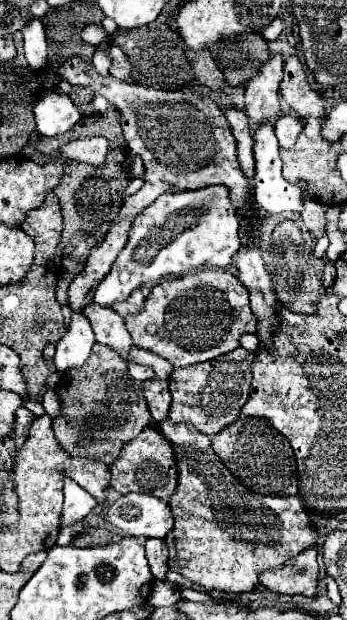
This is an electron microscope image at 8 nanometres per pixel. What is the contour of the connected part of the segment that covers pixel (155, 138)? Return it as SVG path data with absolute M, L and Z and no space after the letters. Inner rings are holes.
M69 57L65 63L59 65L57 73L43 75L41 77L43 87L47 89L53 87L57 77L67 79L71 85L89 85L93 91L105 95L107 101L119 109L119 113L129 123L129 127L125 127L127 147L143 157L147 169L145 185L133 197L125 199L119 217L115 217L105 239L89 253L85 267L71 281L67 291L71 311L81 311L87 305L87 301L91 301L93 291L97 289L101 279L109 273L111 263L115 261L119 249L125 247L131 221L161 193L199 189L207 185L225 185L231 193L233 207L239 213L241 221L247 221L251 223L251 227L255 227L261 225L261 221L267 217L267 213L257 207L253 199L253 189L241 171L237 159L237 141L229 129L229 123L225 121L223 111L211 97L197 97L185 89L155 89L139 83L125 83L115 79L113 75L103 77L97 73L91 61L85 61L81 57Z

